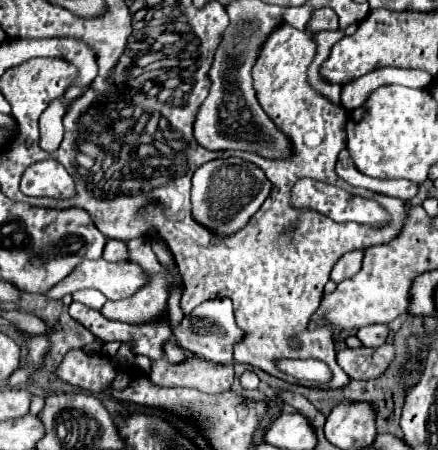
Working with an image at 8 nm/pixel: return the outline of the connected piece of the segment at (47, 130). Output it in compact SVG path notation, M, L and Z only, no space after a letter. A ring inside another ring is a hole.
M53 99L39 119L39 147L43 151L55 151L63 139L63 113L69 101Z

